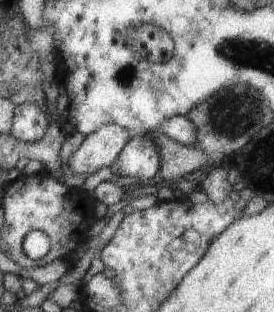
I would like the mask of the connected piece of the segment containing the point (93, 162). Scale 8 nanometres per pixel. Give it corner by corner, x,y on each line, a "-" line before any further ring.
117,124
102,125
84,137
66,160
64,168
74,174
92,174
104,166
110,167
129,137
126,128
120,128

